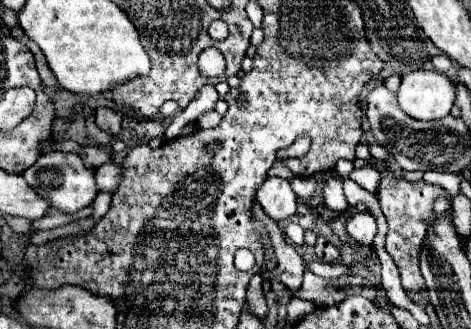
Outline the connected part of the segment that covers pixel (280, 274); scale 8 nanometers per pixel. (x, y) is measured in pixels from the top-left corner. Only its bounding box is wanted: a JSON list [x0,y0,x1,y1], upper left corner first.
[252,200,306,290]

